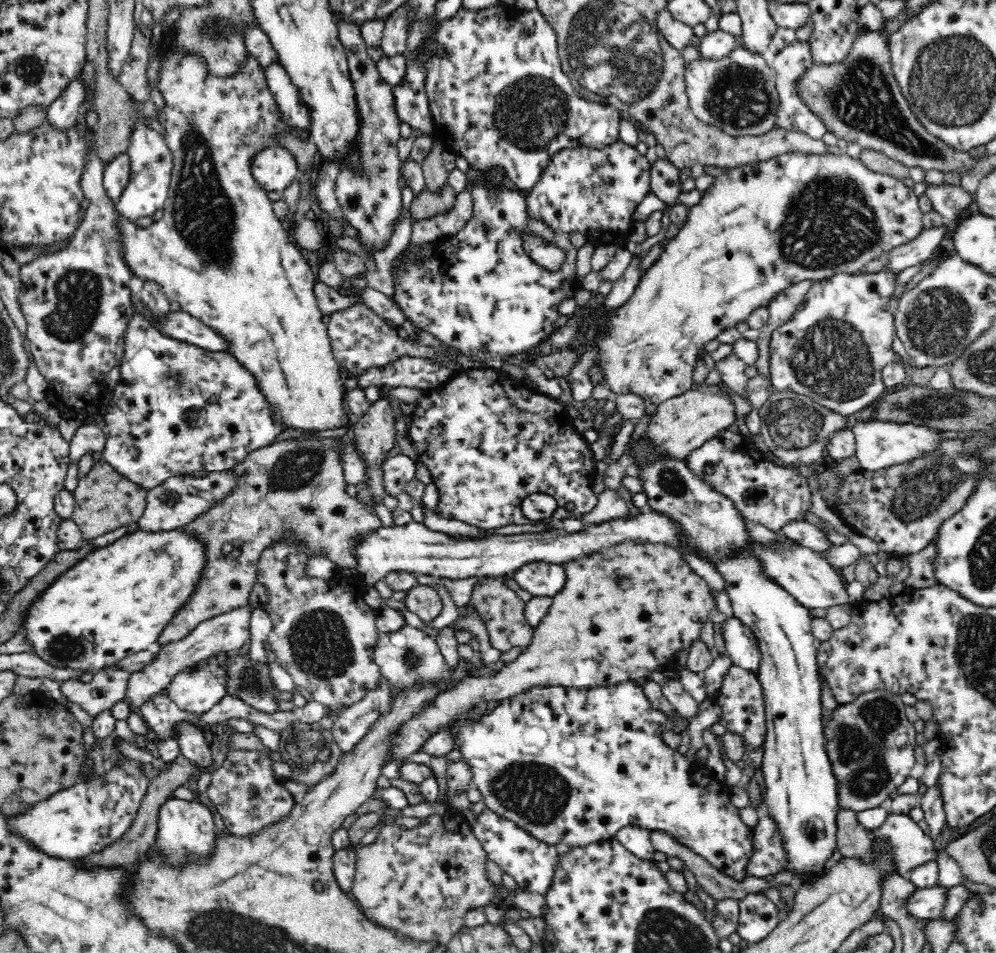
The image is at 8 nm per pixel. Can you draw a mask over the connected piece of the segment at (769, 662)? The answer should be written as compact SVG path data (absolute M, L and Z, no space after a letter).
M645 432L644 436L636 438L636 442L629 442L626 445L624 450L630 452L633 461L633 470L632 473L640 480L643 494L647 499L647 508L652 512L656 512L662 517L666 517L672 526L675 527L675 532L683 539L683 544L687 549L694 551L702 561L710 563L710 567L714 567L714 571L722 577L722 591L728 594L730 599L730 604L732 605L732 610L734 611L734 617L739 618L748 628L751 628L751 631L758 641L758 651L760 651L760 662L757 670L757 677L760 683L760 686L763 690L763 703L764 703L764 712L765 719L767 722L767 732L765 736L765 742L763 743L763 763L761 765L761 770L765 776L765 794L764 801L767 803L769 808L769 813L774 817L774 820L777 820L779 828L785 836L785 843L787 846L787 851L789 852L790 857L790 866L791 870L798 872L807 873L807 879L810 880L812 877L816 876L818 873L822 873L825 870L824 864L826 862L831 862L831 855L833 851L837 848L836 842L836 812L838 812L839 804L839 792L837 785L837 778L835 777L829 754L827 753L827 746L825 741L825 725L822 717L822 682L820 682L820 671L819 666L817 665L817 652L819 641L814 636L813 633L813 620L814 617L810 617L810 610L806 607L802 607L802 604L798 603L792 594L790 594L781 584L778 584L778 581L773 579L773 576L766 572L765 564L761 561L761 558L757 556L755 549L757 547L754 537L750 535L750 522L747 518L742 515L742 510L738 509L738 505L734 503L734 500L730 497L718 492L718 489L714 489L714 485L710 485L708 481L702 479L700 475L694 472L694 469L690 469L690 463L687 459L678 459L675 456L670 456L669 454L663 454L663 450L655 444L655 440Z

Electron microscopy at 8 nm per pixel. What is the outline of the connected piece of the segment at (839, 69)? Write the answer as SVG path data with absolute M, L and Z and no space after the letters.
M878 31L860 35L856 39L856 46L852 50L852 56L848 56L846 64L842 66L814 66L799 82L800 95L803 101L822 117L827 131L831 131L838 138L843 138L849 143L857 142L863 148L871 148L884 152L890 158L905 164L908 168L920 166L922 170L936 170L946 172L959 172L964 176L968 170L974 170L976 164L980 164L980 158L974 158L969 150L962 150L948 144L945 140L928 131L918 116L914 115L909 100L906 100L899 82L894 78L889 58L887 40L882 38Z

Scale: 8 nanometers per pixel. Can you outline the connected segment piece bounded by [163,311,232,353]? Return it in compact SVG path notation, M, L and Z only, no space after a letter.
M172 311L163 328L176 340L182 340L182 342L193 344L204 350L231 352L231 342L228 342L226 338L210 328L204 321L190 316L186 311Z

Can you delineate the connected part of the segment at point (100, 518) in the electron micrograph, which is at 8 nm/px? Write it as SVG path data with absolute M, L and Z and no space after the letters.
M107 463L94 465L92 472L90 472L86 478L82 478L82 480L79 481L78 487L72 492L72 495L76 500L76 509L71 519L79 527L86 542L103 536L120 526L138 522L140 516L144 513L146 505L145 492L139 490L134 482L120 476L120 474L115 472L114 468L111 468Z

